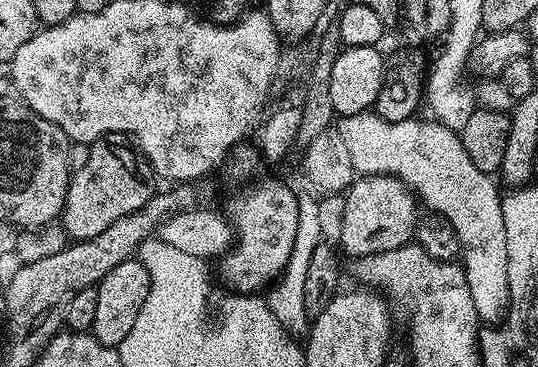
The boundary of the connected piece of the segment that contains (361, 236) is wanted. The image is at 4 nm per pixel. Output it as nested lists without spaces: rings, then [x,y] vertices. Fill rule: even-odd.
[[[365,174],[356,177],[355,181],[347,187],[343,198],[341,236],[337,239],[338,245],[343,245],[342,253],[347,253],[348,259],[354,260],[408,245],[412,241],[417,225],[415,206],[417,207],[417,199],[413,191],[400,178],[395,178],[392,174]]]

